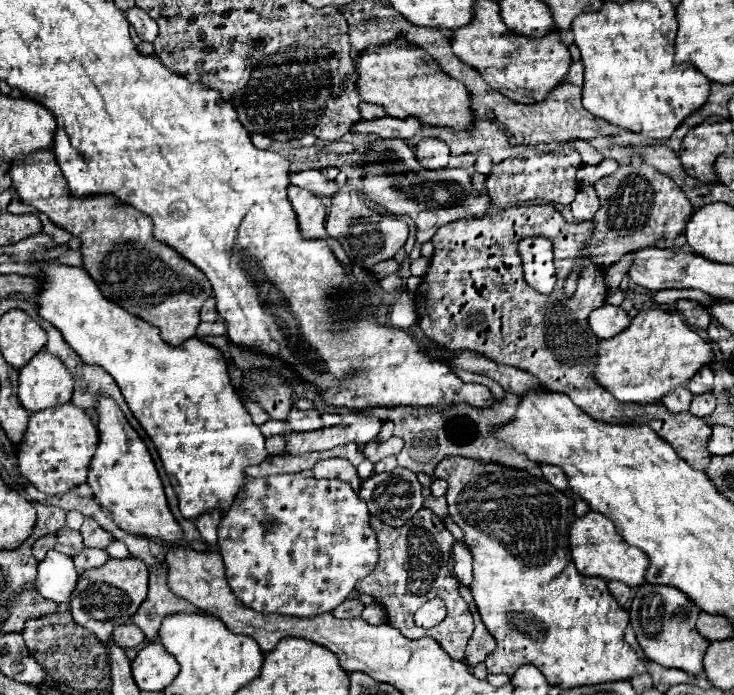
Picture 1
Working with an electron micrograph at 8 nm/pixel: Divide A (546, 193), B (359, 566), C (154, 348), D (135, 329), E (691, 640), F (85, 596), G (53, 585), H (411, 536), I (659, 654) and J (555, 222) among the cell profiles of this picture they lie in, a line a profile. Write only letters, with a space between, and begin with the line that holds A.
A
B
C D
E I
F
G
H
J

